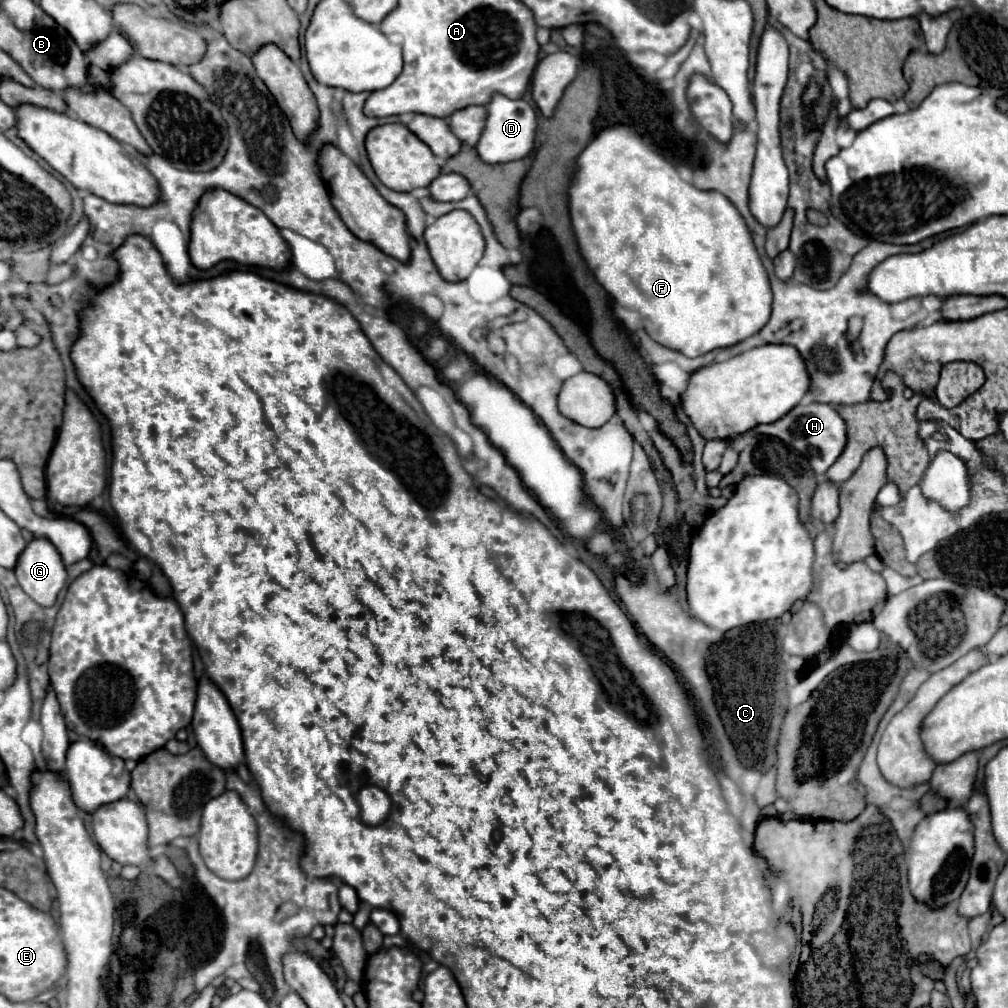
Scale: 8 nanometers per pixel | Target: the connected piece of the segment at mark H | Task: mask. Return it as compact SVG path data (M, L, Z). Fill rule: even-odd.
M812 402L812 404L806 404L806 406L798 404L780 420L772 422L772 424L760 424L760 426L752 428L750 432L746 432L746 436L756 436L756 434L776 436L782 442L794 446L810 462L810 466L814 468L816 474L824 474L836 462L836 458L842 454L842 450L846 446L846 424L844 424L844 420L838 416L834 406L820 404L820 402Z

